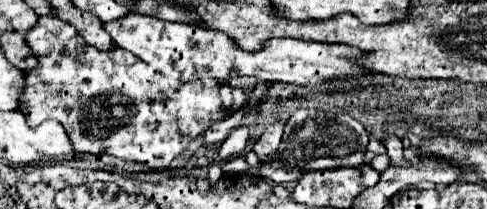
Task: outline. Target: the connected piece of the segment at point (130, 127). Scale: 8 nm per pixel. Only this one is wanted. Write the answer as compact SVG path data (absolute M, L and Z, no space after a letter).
M42 16L34 30L26 34L26 42L38 58L38 68L26 72L26 102L22 106L26 122L34 128L44 120L58 120L66 128L76 152L88 152L96 156L106 152L122 160L146 164L152 170L162 170L168 168L170 162L178 158L194 138L202 136L212 124L224 118L218 80L174 84L172 78L150 68L146 62L142 62L138 56L132 56L128 50L96 50L82 40L74 26L62 22L56 16Z

